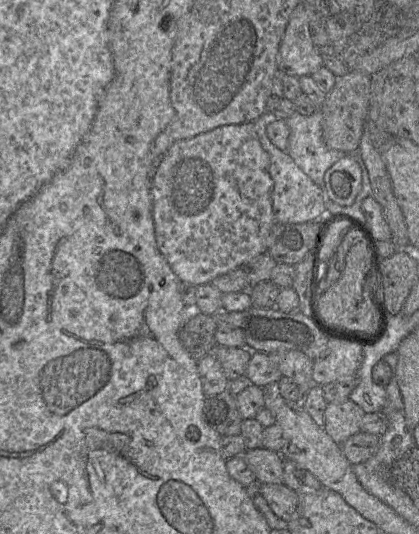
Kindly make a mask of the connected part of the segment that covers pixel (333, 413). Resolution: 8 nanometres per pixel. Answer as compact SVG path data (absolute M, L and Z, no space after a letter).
M351 400L328 403L324 413L324 430L339 445L361 431L361 421L366 413Z

